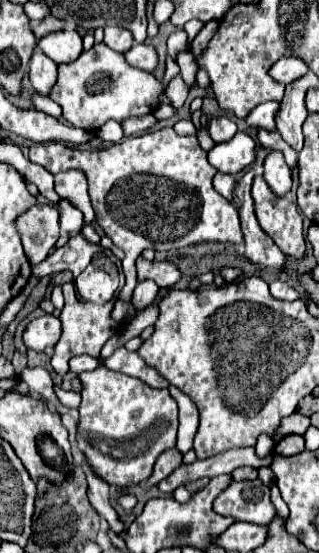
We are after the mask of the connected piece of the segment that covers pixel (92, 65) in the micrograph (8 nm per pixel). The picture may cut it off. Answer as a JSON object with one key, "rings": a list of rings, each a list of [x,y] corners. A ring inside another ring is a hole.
{"rings":[[[103,42],[85,50],[75,62],[59,66],[59,80],[53,86],[51,100],[63,108],[63,118],[75,128],[99,130],[107,120],[123,122],[131,116],[145,116],[157,110],[165,86],[151,72],[127,64],[125,54],[109,50]]]}

